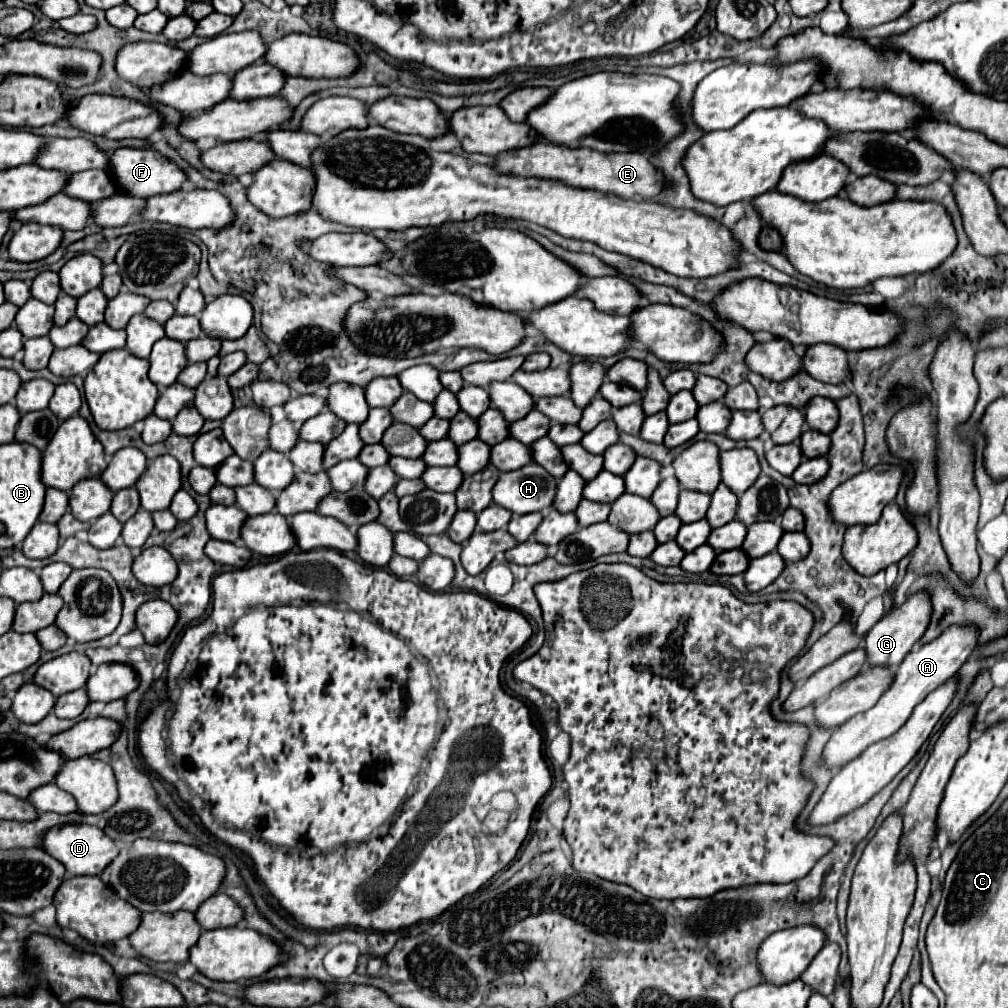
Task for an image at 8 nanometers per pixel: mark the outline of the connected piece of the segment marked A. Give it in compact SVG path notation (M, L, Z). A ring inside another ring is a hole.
M952 625L940 637L936 637L930 643L926 643L924 647L922 645L914 647L906 655L906 659L900 663L900 667L894 671L894 679L892 679L890 687L882 693L880 701L870 711L858 713L856 717L846 721L838 731L834 731L834 735L830 737L830 741L826 743L824 751L822 751L820 765L826 767L828 771L836 773L846 763L850 763L850 759L856 759L858 755L862 755L862 751L866 751L866 747L870 747L872 743L882 741L882 739L890 737L892 733L896 733L908 721L908 717L912 715L914 707L920 701L924 701L930 691L938 689L952 675L956 675L960 665L972 653L972 649L976 645L976 637L978 637L978 629L976 627Z

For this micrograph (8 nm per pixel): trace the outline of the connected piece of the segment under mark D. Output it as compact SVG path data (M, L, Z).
M58 825L50 827L42 837L40 837L40 847L52 855L56 861L60 861L66 867L66 877L74 875L100 875L102 869L118 855L116 843L104 835L98 827L92 825Z

